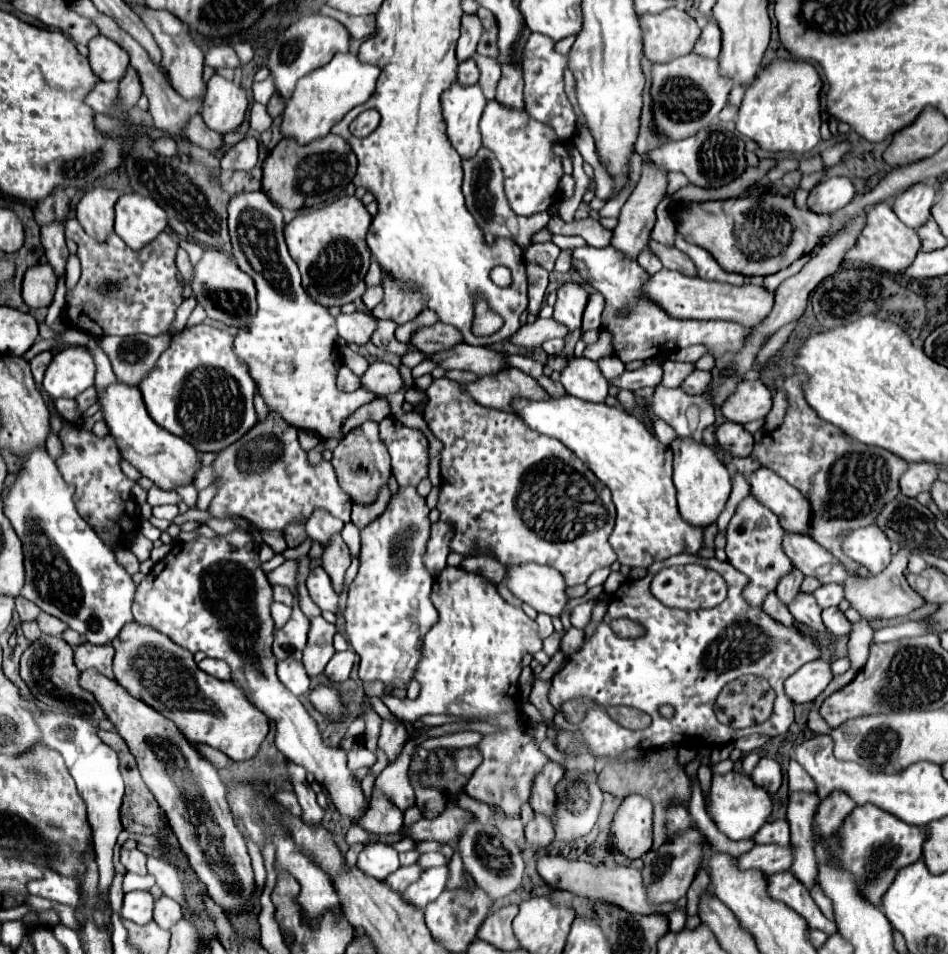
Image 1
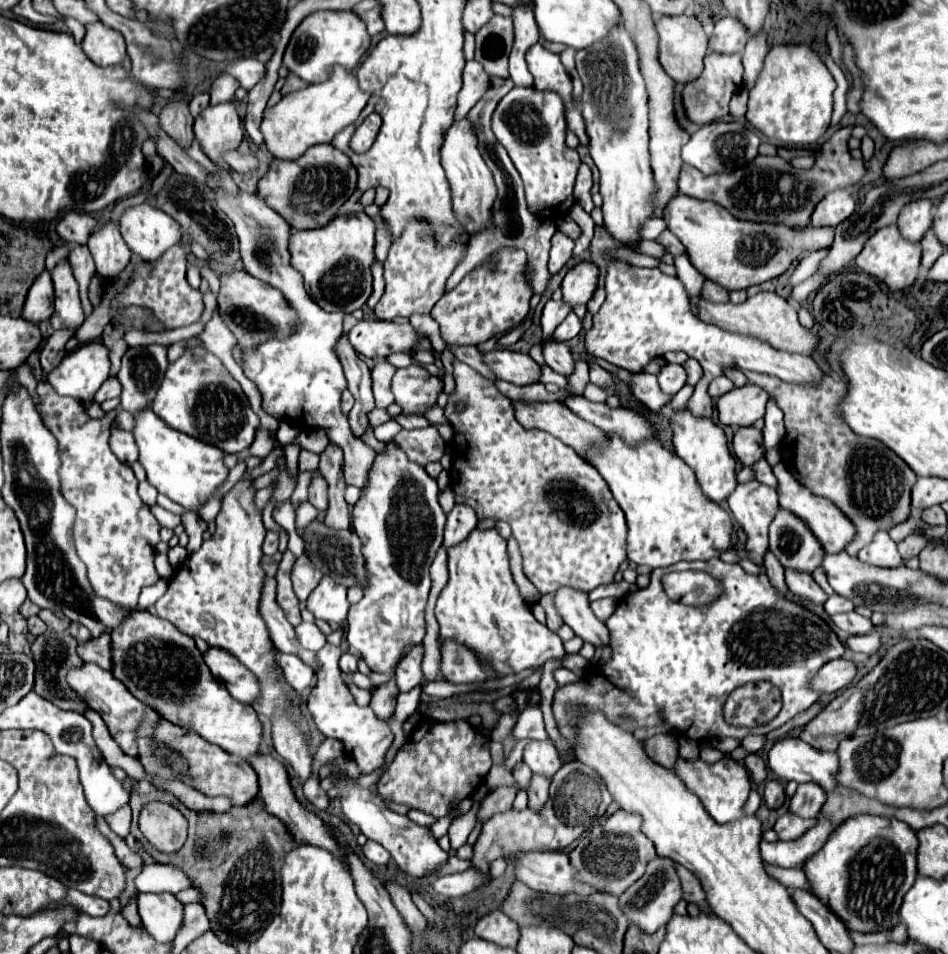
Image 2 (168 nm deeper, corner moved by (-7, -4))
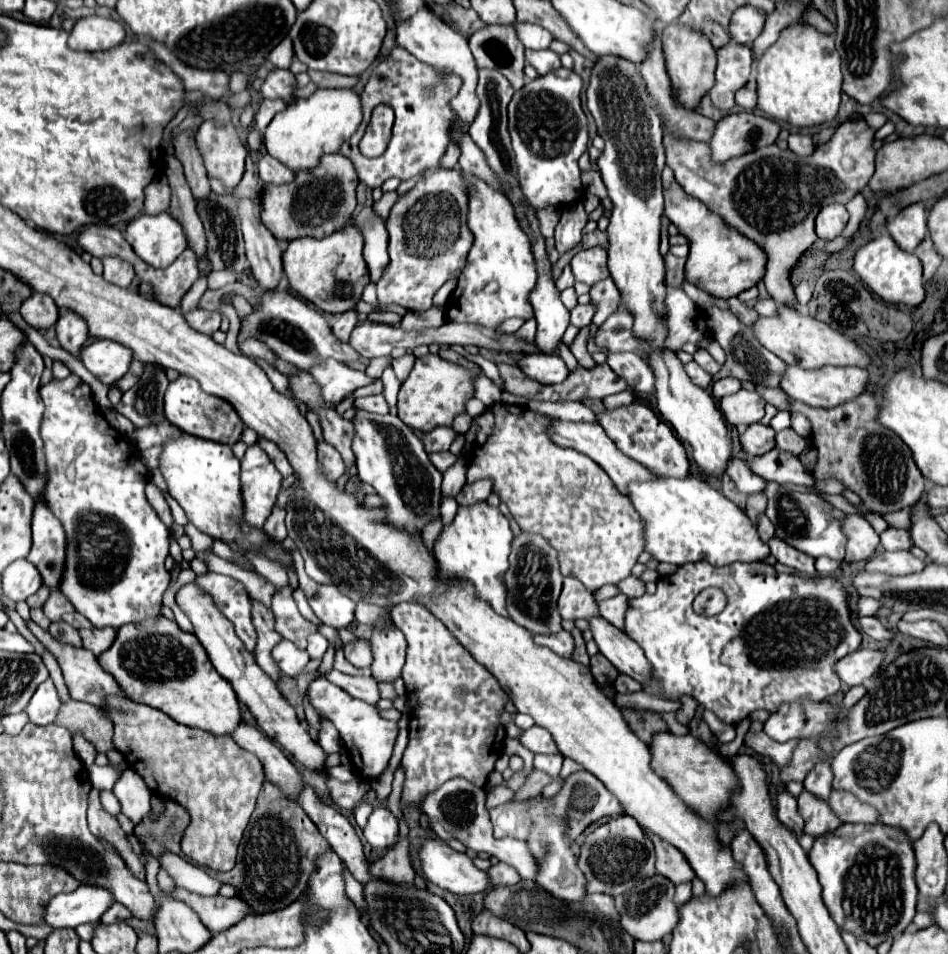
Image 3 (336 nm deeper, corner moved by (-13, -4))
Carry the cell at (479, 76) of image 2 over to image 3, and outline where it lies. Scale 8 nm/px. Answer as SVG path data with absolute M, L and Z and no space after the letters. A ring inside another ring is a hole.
M449 143L449 145L447 145L447 151L445 151L445 157L441 159L443 167L453 169L453 167L457 165L457 159L459 159L459 147L457 147L455 143Z

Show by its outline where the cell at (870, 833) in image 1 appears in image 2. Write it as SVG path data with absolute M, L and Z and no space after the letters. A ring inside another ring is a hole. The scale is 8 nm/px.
M855 815L841 823L833 837L825 843L821 853L815 853L811 861L805 863L805 873L809 873L809 881L813 881L813 893L833 909L833 913L845 921L847 927L857 931L885 931L899 923L897 909L905 893L911 889L917 877L917 847L919 839L917 833L905 823L895 817L881 817L881 815Z

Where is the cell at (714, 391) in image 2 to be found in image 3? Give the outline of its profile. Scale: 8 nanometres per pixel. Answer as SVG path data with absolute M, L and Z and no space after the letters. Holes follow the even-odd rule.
M725 377L725 379L719 379L713 383L713 397L719 401L721 397L725 395L731 395L731 393L737 393L741 389L741 381L739 379L733 379L733 377Z

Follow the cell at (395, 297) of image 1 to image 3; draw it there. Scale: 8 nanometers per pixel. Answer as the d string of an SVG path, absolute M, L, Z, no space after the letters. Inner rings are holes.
M437 169L429 177L423 177L397 199L387 217L389 231L389 263L377 283L377 299L381 303L399 303L411 311L425 311L431 307L433 295L449 279L457 279L465 267L467 253L473 247L473 233L467 227L469 207L469 181L459 169Z

